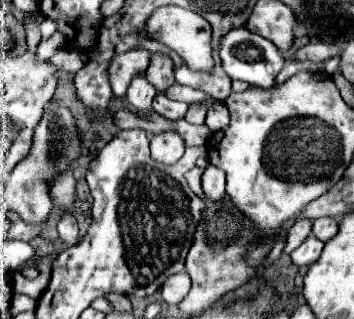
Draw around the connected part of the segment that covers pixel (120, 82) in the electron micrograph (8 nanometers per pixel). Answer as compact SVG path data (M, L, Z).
M133 49L121 55L115 55L107 67L109 83L115 97L125 99L125 91L133 79L133 75L145 75L150 63L150 54L144 49Z

